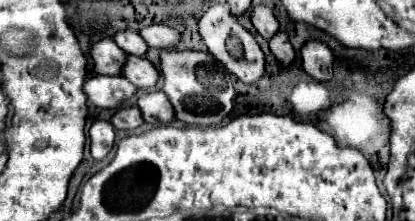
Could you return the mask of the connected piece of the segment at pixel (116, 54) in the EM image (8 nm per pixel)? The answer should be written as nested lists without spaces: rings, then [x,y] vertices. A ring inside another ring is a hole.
[[[110,37],[96,41],[90,47],[90,55],[98,75],[120,75],[120,69],[126,61],[126,53]]]

